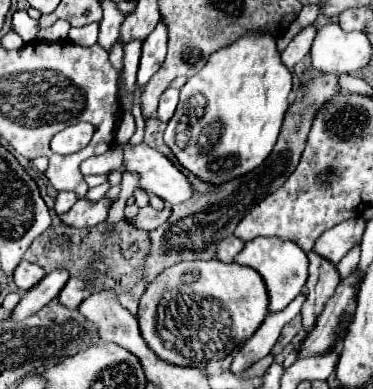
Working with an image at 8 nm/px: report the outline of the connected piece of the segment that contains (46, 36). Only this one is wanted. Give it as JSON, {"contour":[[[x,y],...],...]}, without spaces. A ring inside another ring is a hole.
{"contour":[[[58,20],[52,26],[41,29],[37,35],[37,40],[41,42],[58,42],[67,39],[71,25],[66,20]]]}

